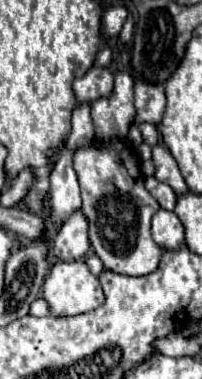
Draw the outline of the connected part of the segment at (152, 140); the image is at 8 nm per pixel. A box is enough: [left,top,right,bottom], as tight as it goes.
[138,123,159,147]

